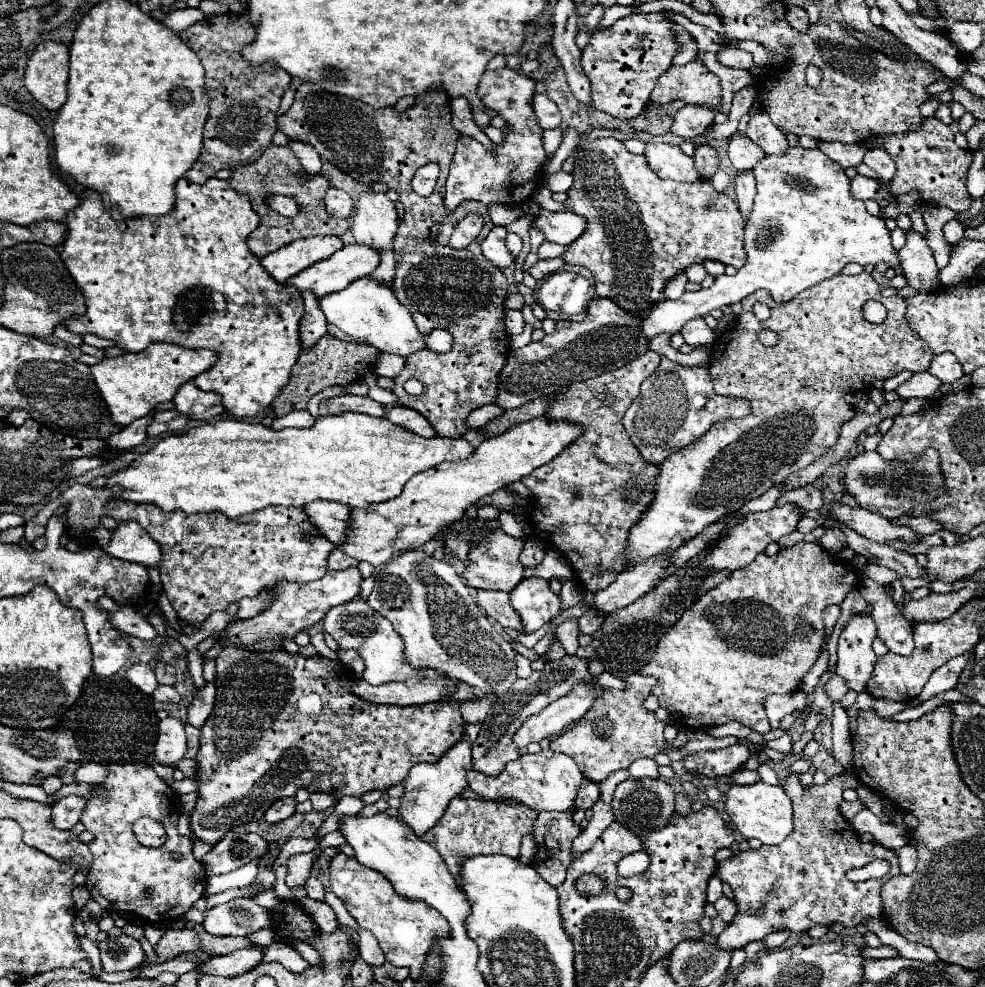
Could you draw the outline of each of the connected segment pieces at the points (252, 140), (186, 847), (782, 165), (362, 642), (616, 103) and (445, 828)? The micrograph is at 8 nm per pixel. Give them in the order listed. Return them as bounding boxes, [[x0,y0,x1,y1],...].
[[181,12,291,184],[81,764,207,924],[641,146,901,338],[323,600,443,686],[583,12,681,120],[423,796,537,876]]

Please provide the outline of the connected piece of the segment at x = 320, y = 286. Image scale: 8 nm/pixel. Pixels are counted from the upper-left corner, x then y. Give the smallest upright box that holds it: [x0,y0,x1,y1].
[285,244,379,298]

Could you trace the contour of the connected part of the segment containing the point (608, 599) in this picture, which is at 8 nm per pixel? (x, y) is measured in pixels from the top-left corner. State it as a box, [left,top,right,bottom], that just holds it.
[595,562,667,614]

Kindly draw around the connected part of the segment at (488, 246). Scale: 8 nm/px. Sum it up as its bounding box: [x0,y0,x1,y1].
[481,226,515,268]

